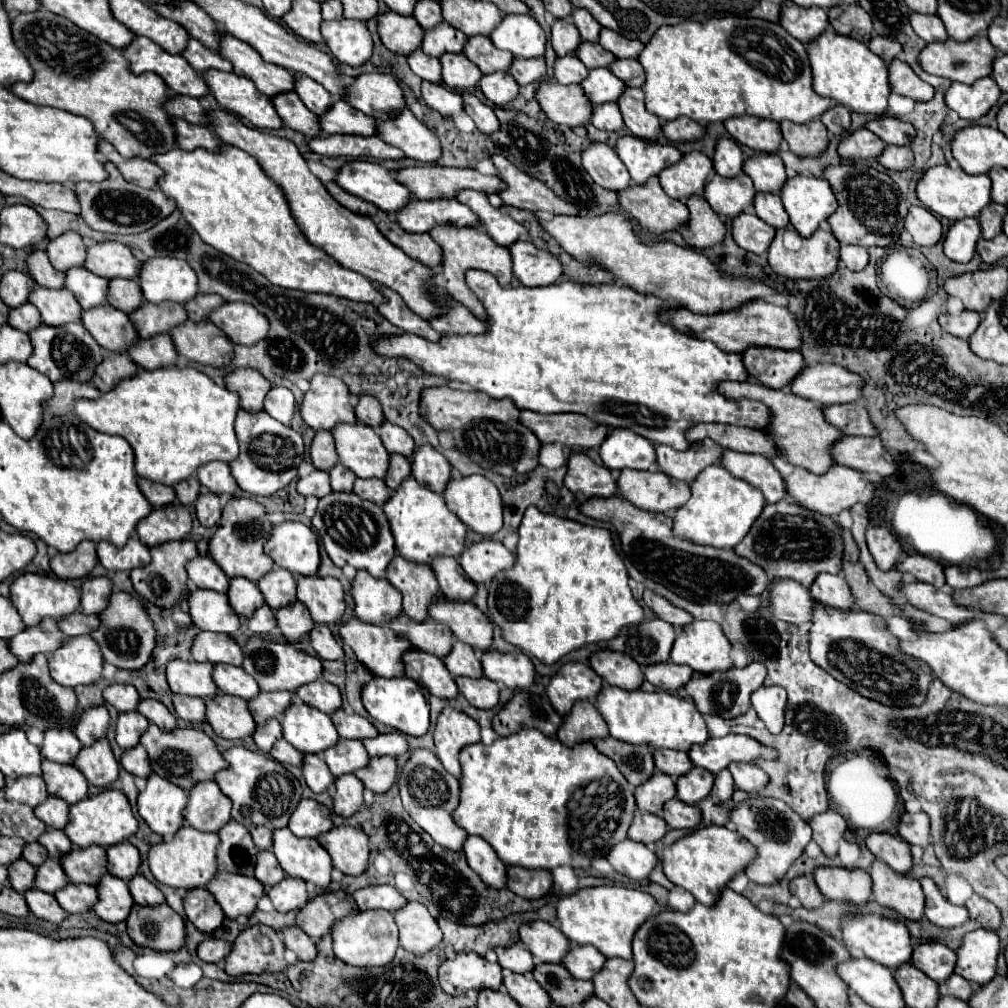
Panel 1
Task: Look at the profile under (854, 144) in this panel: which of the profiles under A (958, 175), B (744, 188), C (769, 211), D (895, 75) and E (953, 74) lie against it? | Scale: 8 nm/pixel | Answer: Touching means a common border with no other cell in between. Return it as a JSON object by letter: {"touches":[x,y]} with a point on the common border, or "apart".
{"A":"apart","B":"apart","C":"apart","D":"apart","E":"apart"}

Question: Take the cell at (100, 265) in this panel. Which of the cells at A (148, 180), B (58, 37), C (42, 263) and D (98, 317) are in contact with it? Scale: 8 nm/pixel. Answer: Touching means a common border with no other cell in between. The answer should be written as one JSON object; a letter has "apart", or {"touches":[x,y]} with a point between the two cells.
{"A":"apart","B":"apart","C":"apart","D":"apart"}

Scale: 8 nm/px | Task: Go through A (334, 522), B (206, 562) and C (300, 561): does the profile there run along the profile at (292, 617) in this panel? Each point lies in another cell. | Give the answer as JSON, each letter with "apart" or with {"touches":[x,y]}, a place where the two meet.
{"A":"apart","B":"apart","C":"apart"}

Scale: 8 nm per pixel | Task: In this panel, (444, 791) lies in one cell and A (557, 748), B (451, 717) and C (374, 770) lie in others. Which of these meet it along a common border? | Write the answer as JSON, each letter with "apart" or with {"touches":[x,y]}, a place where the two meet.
{"A":{"touches":[456,808]},"B":{"touches":[444,767]},"C":{"touches":[397,775]}}

